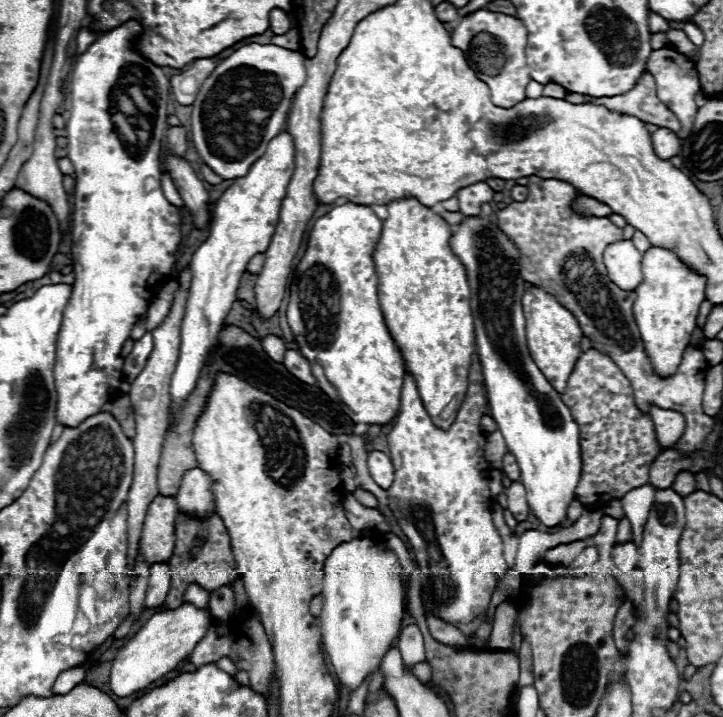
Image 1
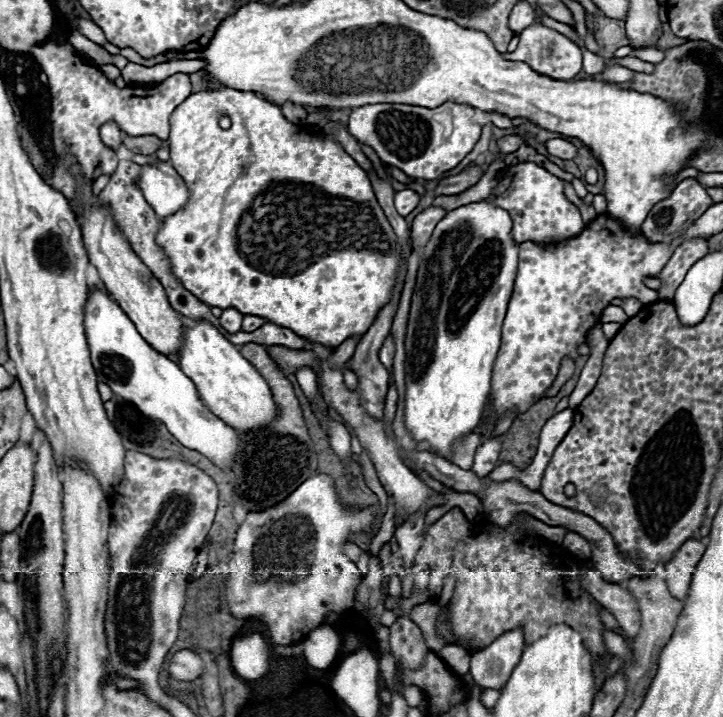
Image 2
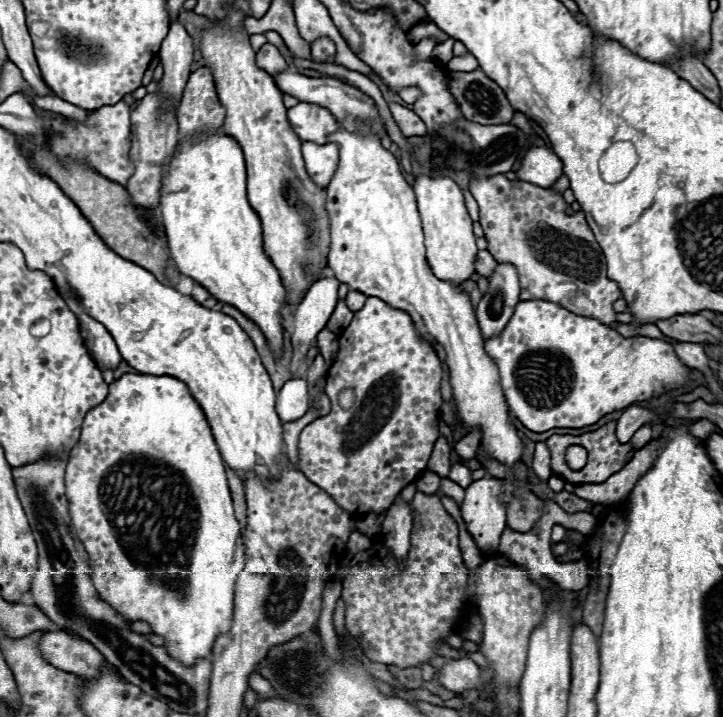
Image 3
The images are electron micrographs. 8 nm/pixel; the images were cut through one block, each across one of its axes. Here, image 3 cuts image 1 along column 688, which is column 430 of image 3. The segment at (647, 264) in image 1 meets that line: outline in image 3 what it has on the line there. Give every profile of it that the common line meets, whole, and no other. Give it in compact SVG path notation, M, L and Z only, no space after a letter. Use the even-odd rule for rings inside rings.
M338 122L338 130L328 134L328 142L338 144L340 148L340 160L338 168L332 176L332 182L326 186L326 212L330 218L330 252L328 252L328 268L332 274L350 286L350 290L364 292L366 296L378 296L380 300L388 302L392 308L406 310L414 326L426 342L434 340L434 350L444 360L444 364L450 368L450 384L454 392L454 404L458 418L464 428L482 430L482 450L488 458L494 458L506 466L512 466L522 460L522 440L516 434L516 428L510 422L510 412L504 404L504 396L500 390L498 380L498 368L484 352L484 340L480 336L480 328L476 324L474 308L470 304L470 298L464 290L454 286L452 282L438 280L424 256L424 234L420 216L416 210L416 198L412 186L404 180L398 160L390 150L382 146L378 136L370 130L368 124L358 122L358 130L350 132Z

